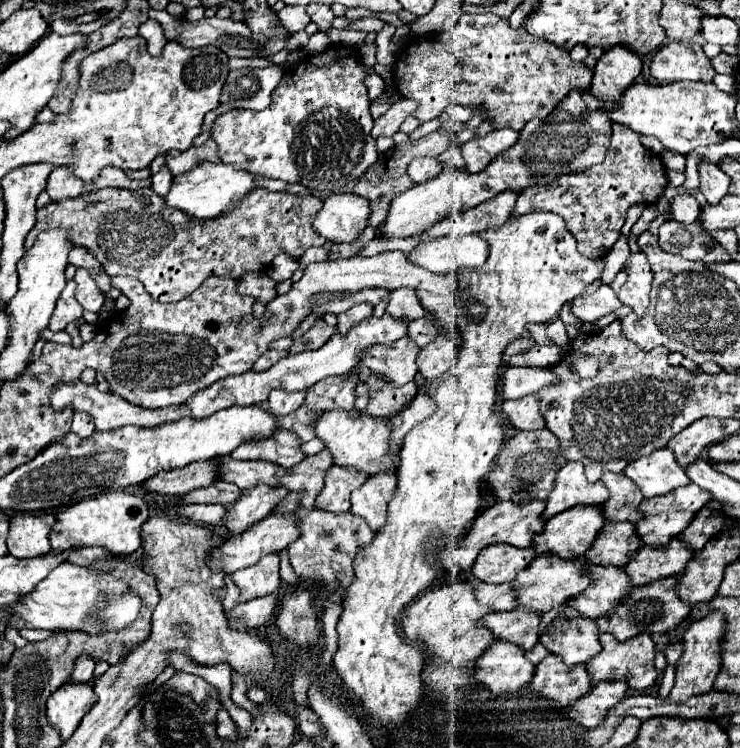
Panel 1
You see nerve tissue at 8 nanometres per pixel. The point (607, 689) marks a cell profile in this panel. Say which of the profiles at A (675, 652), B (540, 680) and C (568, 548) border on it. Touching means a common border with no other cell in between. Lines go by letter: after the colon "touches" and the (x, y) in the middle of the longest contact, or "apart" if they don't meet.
A: apart
B: touches (580, 697)
C: apart

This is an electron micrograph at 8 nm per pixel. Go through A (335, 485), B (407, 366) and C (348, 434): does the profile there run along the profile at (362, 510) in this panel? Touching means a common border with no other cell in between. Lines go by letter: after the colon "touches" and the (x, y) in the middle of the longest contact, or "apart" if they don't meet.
A: touches (353, 492)
B: apart
C: touches (382, 472)

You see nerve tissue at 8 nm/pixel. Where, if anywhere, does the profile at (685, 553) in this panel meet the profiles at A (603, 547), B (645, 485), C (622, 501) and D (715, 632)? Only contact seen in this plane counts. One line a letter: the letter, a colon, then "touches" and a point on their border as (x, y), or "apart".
A: touches (633, 555)
B: apart
C: apart
D: apart

